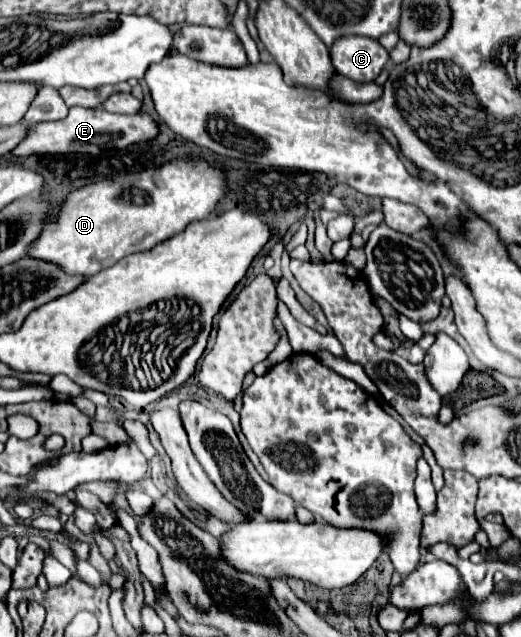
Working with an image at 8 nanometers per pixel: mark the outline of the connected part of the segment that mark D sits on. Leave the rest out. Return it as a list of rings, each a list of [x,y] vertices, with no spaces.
[[[178,156],[158,168],[146,168],[146,170],[124,174],[112,180],[88,184],[68,194],[68,200],[62,212],[54,218],[52,224],[48,224],[42,230],[40,238],[32,244],[30,256],[46,260],[46,262],[54,262],[62,266],[64,272],[68,274],[94,276],[96,272],[110,268],[124,256],[150,250],[156,244],[176,236],[192,220],[208,218],[212,210],[216,208],[216,204],[226,196],[226,192],[228,192],[226,172],[218,164],[208,162],[200,156]]]

